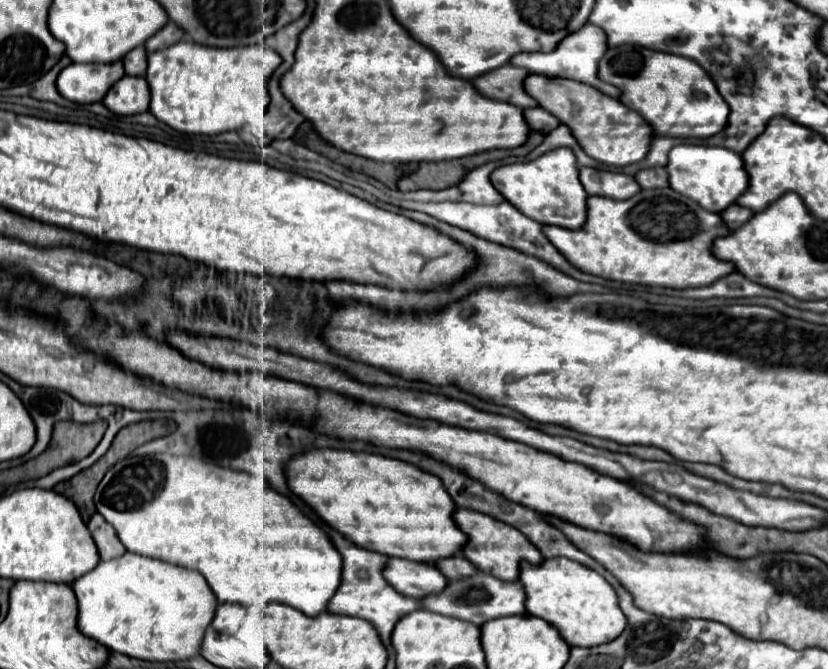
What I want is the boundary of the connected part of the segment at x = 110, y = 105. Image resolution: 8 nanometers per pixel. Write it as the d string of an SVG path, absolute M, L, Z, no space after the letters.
M125 75L105 95L103 105L117 115L137 115L149 109L149 101L151 93L147 87L147 79Z

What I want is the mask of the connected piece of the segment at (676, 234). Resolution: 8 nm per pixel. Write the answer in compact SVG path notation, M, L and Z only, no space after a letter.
M649 189L641 191L631 199L615 201L607 197L589 197L587 199L587 221L577 231L567 231L561 227L543 227L543 233L559 251L563 251L565 259L579 267L585 273L621 281L621 283L637 283L637 285L657 285L657 287L671 287L671 289L687 289L687 287L703 287L711 285L717 279L735 271L733 263L719 261L711 253L711 245L715 237L729 235L729 227L723 223L719 213L711 213L693 199L679 195L673 189Z

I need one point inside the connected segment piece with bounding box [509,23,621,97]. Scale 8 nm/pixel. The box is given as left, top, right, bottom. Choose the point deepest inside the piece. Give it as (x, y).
(578, 56)

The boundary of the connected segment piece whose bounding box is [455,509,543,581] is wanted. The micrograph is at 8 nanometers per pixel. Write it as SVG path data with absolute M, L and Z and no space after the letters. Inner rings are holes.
M459 509L455 513L455 521L459 525L459 529L469 537L463 555L467 559L471 559L471 563L479 569L479 571L487 571L489 575L495 575L497 579L507 579L507 581L517 581L519 579L519 565L521 561L529 561L529 563L541 563L543 555L539 555L539 549L515 527L493 519L489 515L477 513L477 511L469 511L469 509Z

